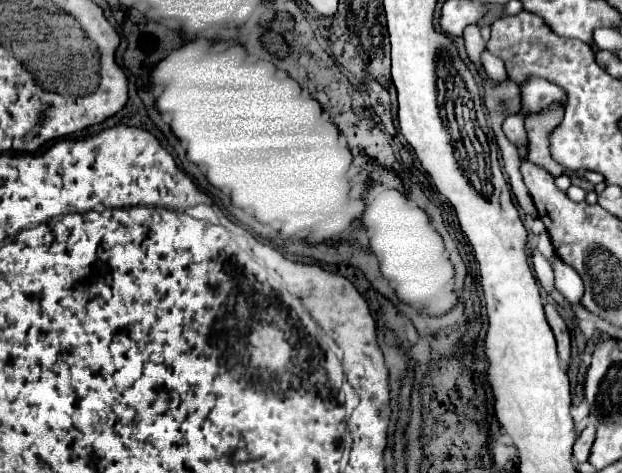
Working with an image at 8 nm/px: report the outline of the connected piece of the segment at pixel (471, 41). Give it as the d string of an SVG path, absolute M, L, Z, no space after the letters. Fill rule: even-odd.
M477 24L467 26L465 32L463 32L463 40L465 40L465 48L467 48L467 54L469 54L471 62L477 64L481 52L485 50L485 42L483 42L483 38L479 34L479 26Z

